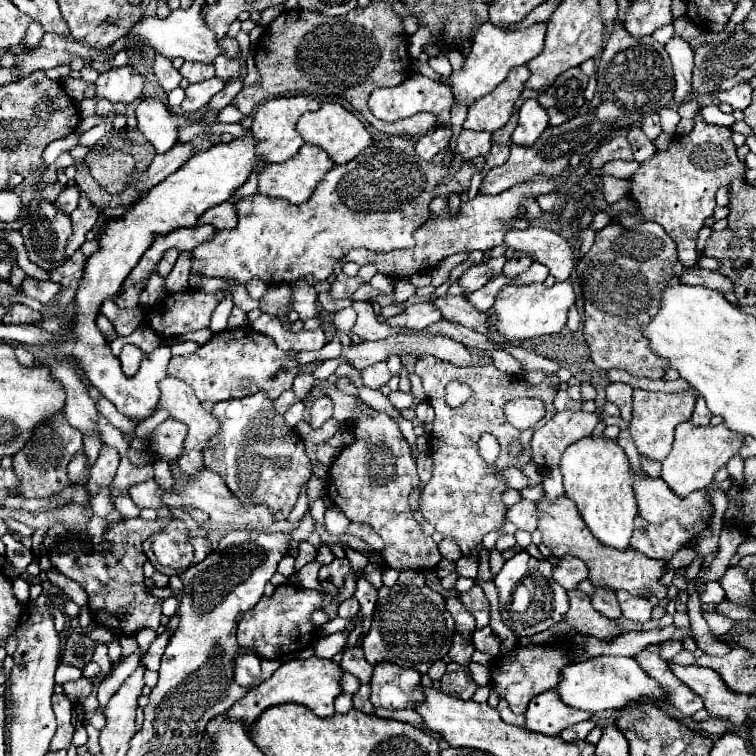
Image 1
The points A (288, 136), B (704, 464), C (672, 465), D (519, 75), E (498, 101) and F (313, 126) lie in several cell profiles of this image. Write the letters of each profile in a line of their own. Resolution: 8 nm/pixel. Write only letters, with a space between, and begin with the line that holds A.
A
B C
D E
F

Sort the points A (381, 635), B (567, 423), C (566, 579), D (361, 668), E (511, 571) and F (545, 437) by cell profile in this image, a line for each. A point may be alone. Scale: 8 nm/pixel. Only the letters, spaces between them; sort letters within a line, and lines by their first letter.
A
B F
C
D
E

